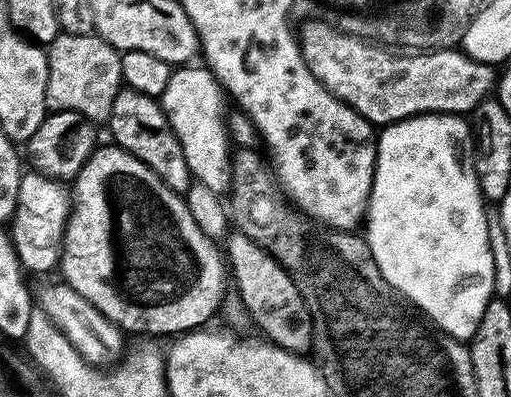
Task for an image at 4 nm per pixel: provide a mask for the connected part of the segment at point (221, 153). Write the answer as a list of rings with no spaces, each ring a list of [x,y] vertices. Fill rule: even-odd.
[[[188,63],[182,67],[172,68],[169,83],[161,98],[161,104],[177,139],[181,143],[181,151],[185,151],[185,163],[189,163],[192,178],[205,183],[205,187],[209,187],[209,191],[220,195],[226,194],[231,188],[233,144],[228,133],[229,105],[225,100],[225,90],[214,73],[199,63]]]

